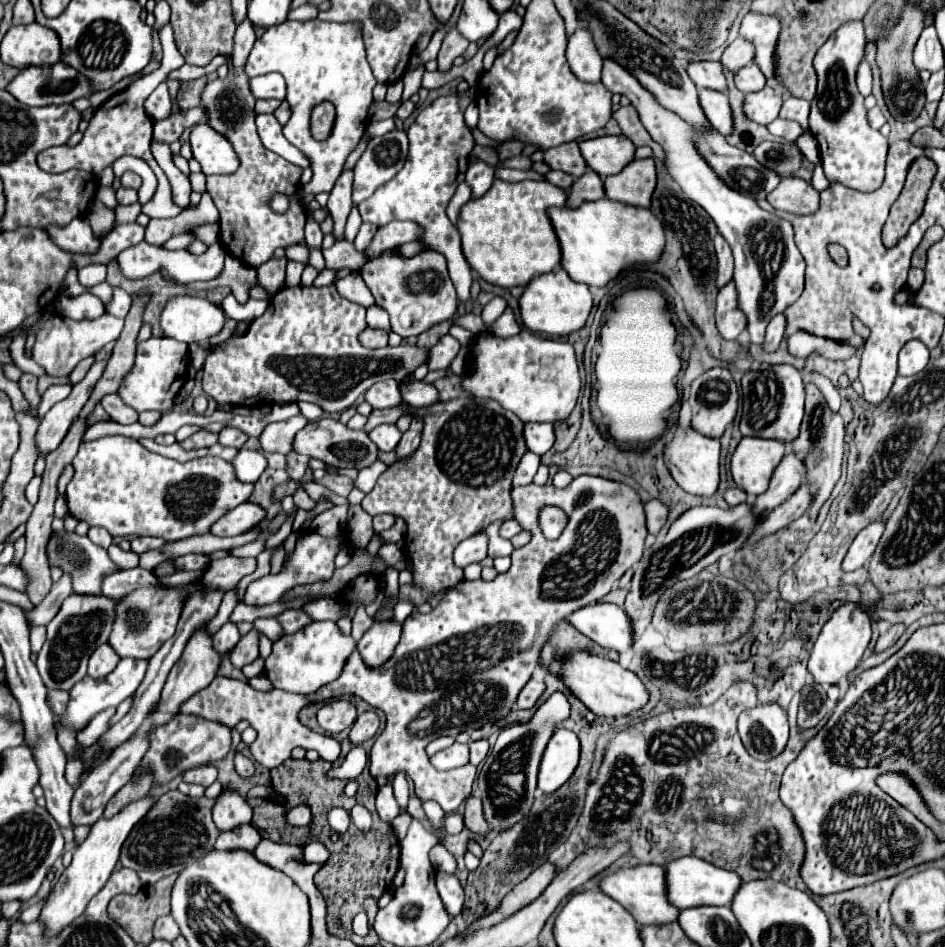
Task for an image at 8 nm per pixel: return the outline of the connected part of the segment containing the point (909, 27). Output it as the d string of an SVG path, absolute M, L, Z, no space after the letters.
M905 6L901 22L889 30L885 38L877 42L877 64L881 68L881 80L883 80L883 94L887 100L889 110L911 110L919 112L925 106L925 92L923 82L917 78L917 68L911 62L911 50L923 30L923 18L925 14L917 8Z

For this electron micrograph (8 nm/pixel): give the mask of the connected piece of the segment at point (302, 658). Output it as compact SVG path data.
M311 622L295 634L281 636L273 644L273 652L265 660L263 676L269 678L273 688L295 694L311 694L339 676L339 670L343 668L343 662L349 658L351 650L355 650L355 640L341 634L335 622Z

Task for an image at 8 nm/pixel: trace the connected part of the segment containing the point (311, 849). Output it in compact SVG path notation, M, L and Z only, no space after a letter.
M319 842L305 844L303 852L301 852L301 860L305 864L323 864L327 860L327 856L329 856L329 850Z

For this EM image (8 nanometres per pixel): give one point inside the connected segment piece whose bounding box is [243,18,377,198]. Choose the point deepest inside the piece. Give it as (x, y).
(320, 61)

